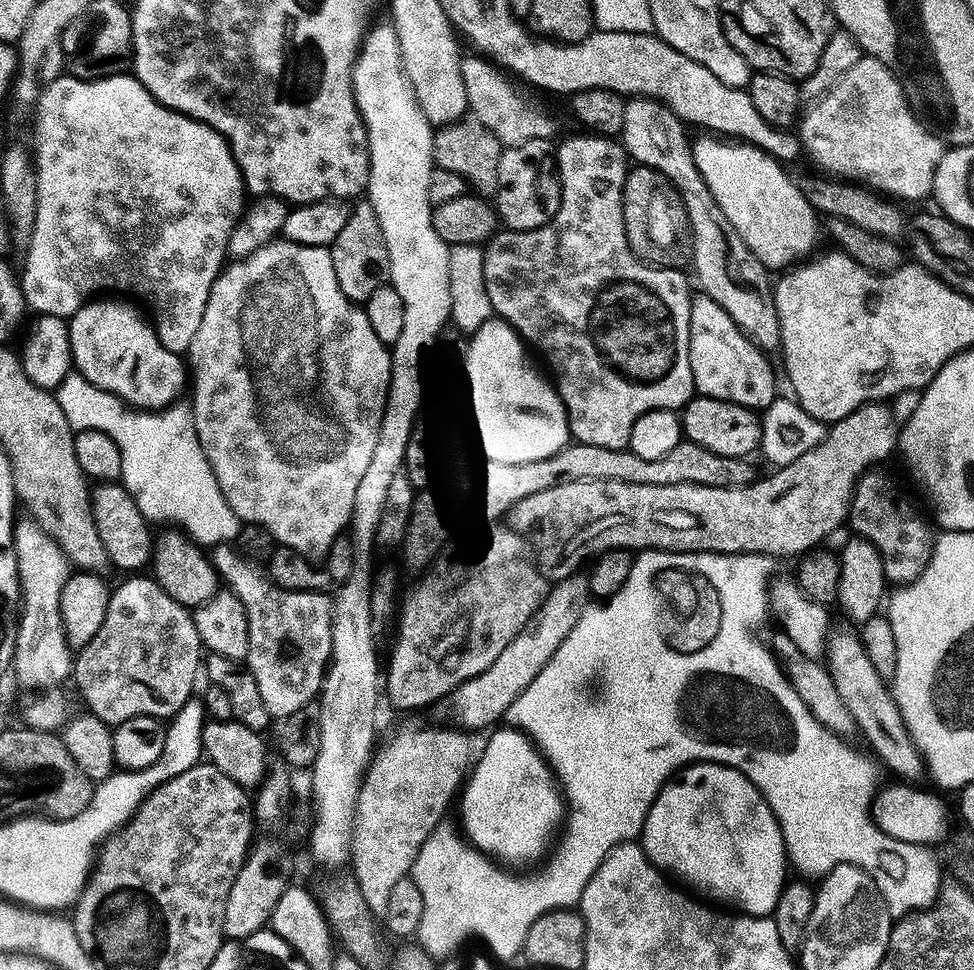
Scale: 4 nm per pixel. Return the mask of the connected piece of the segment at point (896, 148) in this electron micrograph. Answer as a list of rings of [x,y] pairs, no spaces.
[[[861,55],[859,62],[807,111],[799,121],[798,134],[805,142],[807,151],[809,148],[825,168],[825,173],[836,178],[859,178],[864,182],[873,180],[877,189],[882,188],[889,192],[889,197],[898,196],[902,200],[924,200],[932,196],[934,176],[946,151],[945,141],[912,111],[904,97],[903,86],[882,62],[873,56]]]

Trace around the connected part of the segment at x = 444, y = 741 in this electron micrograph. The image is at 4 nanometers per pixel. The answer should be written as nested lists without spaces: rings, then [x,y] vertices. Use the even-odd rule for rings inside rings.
[[[447,727],[398,729],[381,748],[379,745],[375,749],[360,781],[350,872],[376,918],[383,917],[393,886],[411,873],[418,850],[422,850],[429,834],[440,827],[448,803],[457,799],[465,783],[470,768],[468,740],[464,737],[467,735]]]

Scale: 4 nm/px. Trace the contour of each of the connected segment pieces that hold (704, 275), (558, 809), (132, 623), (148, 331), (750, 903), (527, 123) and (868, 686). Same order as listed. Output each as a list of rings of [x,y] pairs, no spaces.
[[[632,98],[625,103],[624,129],[618,133],[618,140],[625,153],[633,161],[636,159],[637,165],[658,170],[679,190],[688,225],[692,227],[691,267],[696,268],[703,293],[714,298],[759,348],[779,349],[780,323],[776,303],[772,301],[774,284],[771,279],[768,281],[769,269],[758,262],[750,246],[746,246],[734,226],[730,226],[726,214],[722,214],[722,206],[718,206],[692,157],[692,144],[684,131],[684,121],[679,120],[667,104],[655,98]]]
[[[497,727],[485,742],[480,761],[475,761],[459,793],[459,827],[473,848],[498,862],[516,866],[512,864],[541,861],[553,847],[566,816],[566,801],[552,769],[532,739],[518,728],[503,727]]]
[[[132,574],[121,582],[117,588],[111,589],[108,605],[106,606],[106,618],[102,618],[102,626],[98,626],[98,634],[94,634],[94,638],[90,638],[90,642],[86,642],[86,646],[79,649],[74,656],[74,681],[80,687],[80,692],[84,695],[87,711],[92,712],[102,722],[106,722],[110,726],[115,726],[126,722],[127,719],[135,716],[154,716],[159,718],[171,718],[176,715],[176,711],[180,709],[187,700],[193,699],[192,687],[196,684],[196,672],[202,668],[202,645],[198,638],[198,630],[192,621],[192,612],[185,608],[184,605],[174,602],[174,598],[170,596],[156,583],[151,575],[140,576],[144,574]]]
[[[96,298],[91,302],[86,302],[82,305],[80,309],[67,321],[70,346],[72,347],[72,364],[79,375],[86,377],[94,386],[98,386],[102,390],[114,394],[118,399],[124,401],[125,404],[141,410],[159,410],[168,407],[169,404],[177,403],[177,401],[181,399],[180,391],[182,391],[183,388],[185,391],[186,388],[186,364],[182,359],[181,353],[171,352],[162,344],[160,341],[160,335],[157,334],[155,327],[153,327],[145,317],[144,321],[143,318],[140,317],[139,311],[141,312],[141,309],[137,307],[135,303],[125,302],[120,298]]]
[[[701,761],[682,768],[656,796],[640,842],[648,859],[661,871],[672,870],[702,893],[737,906],[735,909],[745,915],[771,915],[786,885],[787,852],[776,816],[753,783],[736,768],[724,764]]]
[[[465,55],[460,62],[462,82],[466,82],[466,98],[471,115],[481,120],[500,139],[501,145],[518,146],[531,140],[547,140],[555,137],[556,124],[536,104],[531,104],[510,81],[503,71],[490,63],[483,55]]]
[[[833,631],[826,644],[826,660],[826,667],[833,678],[834,686],[838,688],[842,702],[853,716],[855,727],[860,732],[864,731],[865,738],[873,748],[871,751],[882,762],[884,759],[889,770],[901,781],[915,782],[920,775],[925,775],[924,757],[920,755],[912,735],[908,733],[908,727],[889,685],[878,674],[878,670],[874,670],[870,658],[866,658],[859,635],[855,631]]]

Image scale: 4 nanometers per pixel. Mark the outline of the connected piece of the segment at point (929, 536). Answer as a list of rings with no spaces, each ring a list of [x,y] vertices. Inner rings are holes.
[[[869,470],[860,477],[852,491],[850,522],[857,537],[863,538],[876,549],[884,566],[884,579],[893,585],[903,586],[920,575],[932,556],[934,532],[924,525],[924,520],[908,504],[896,497],[896,488],[880,470]]]

